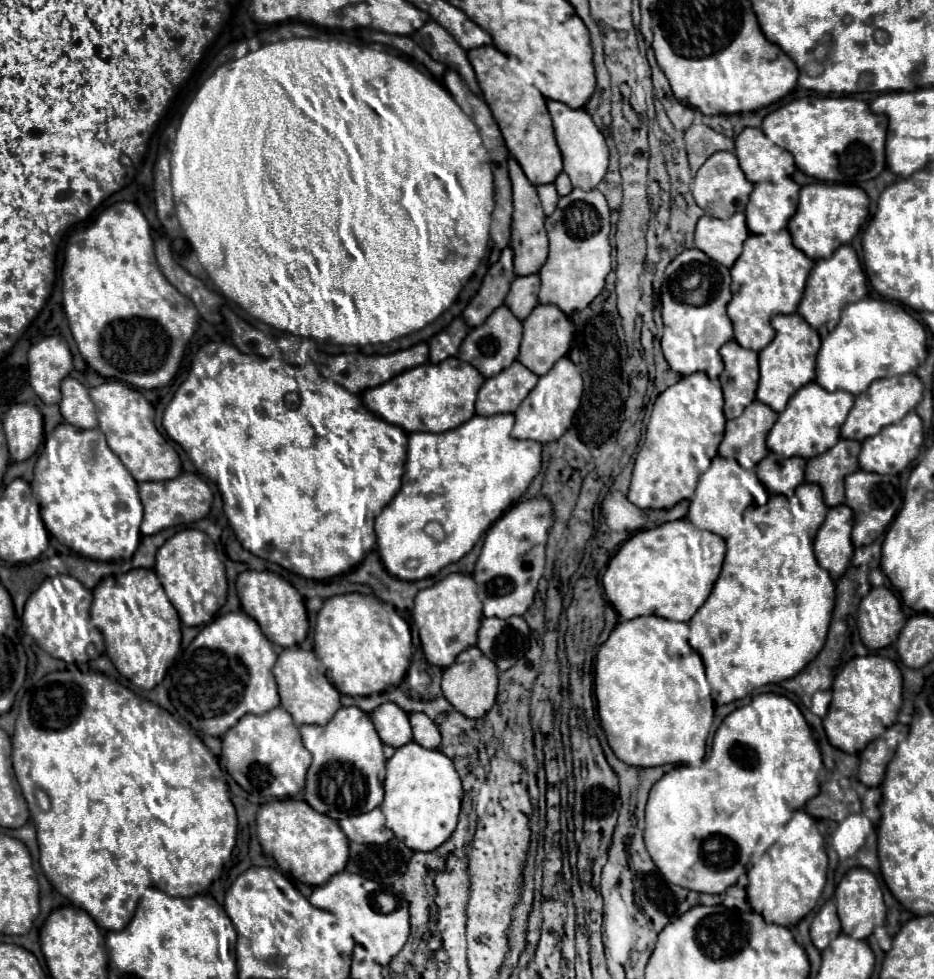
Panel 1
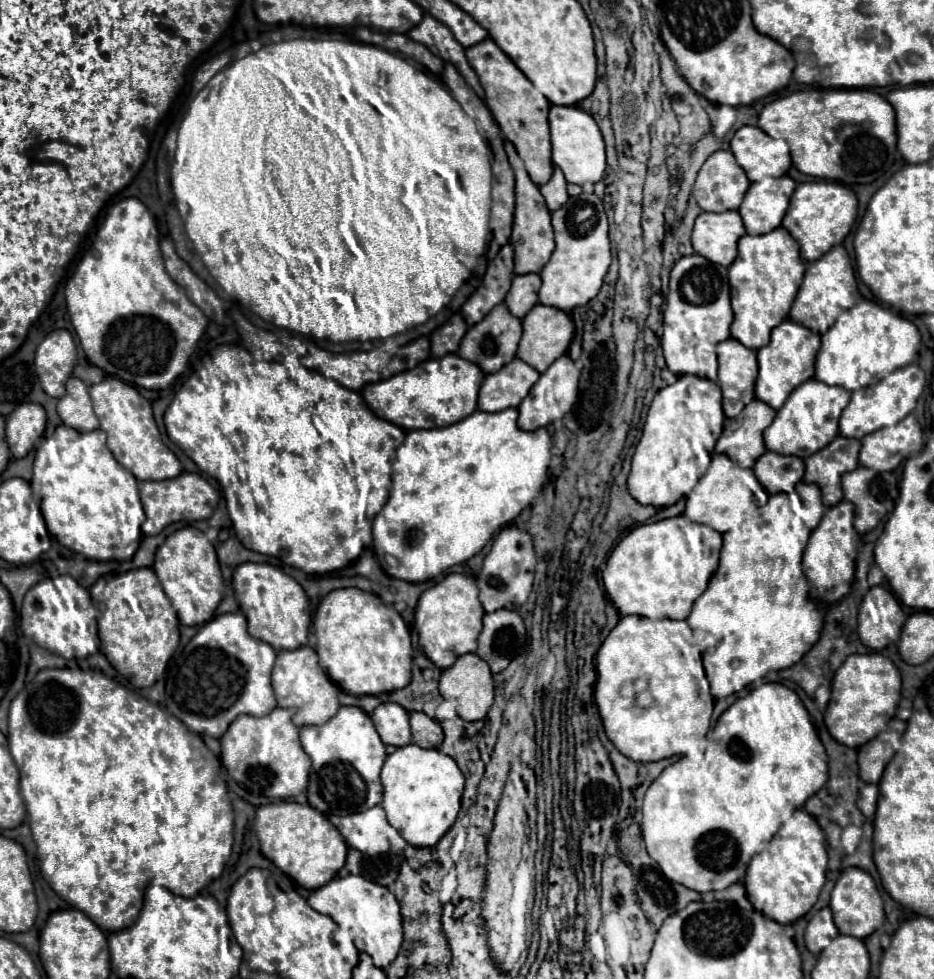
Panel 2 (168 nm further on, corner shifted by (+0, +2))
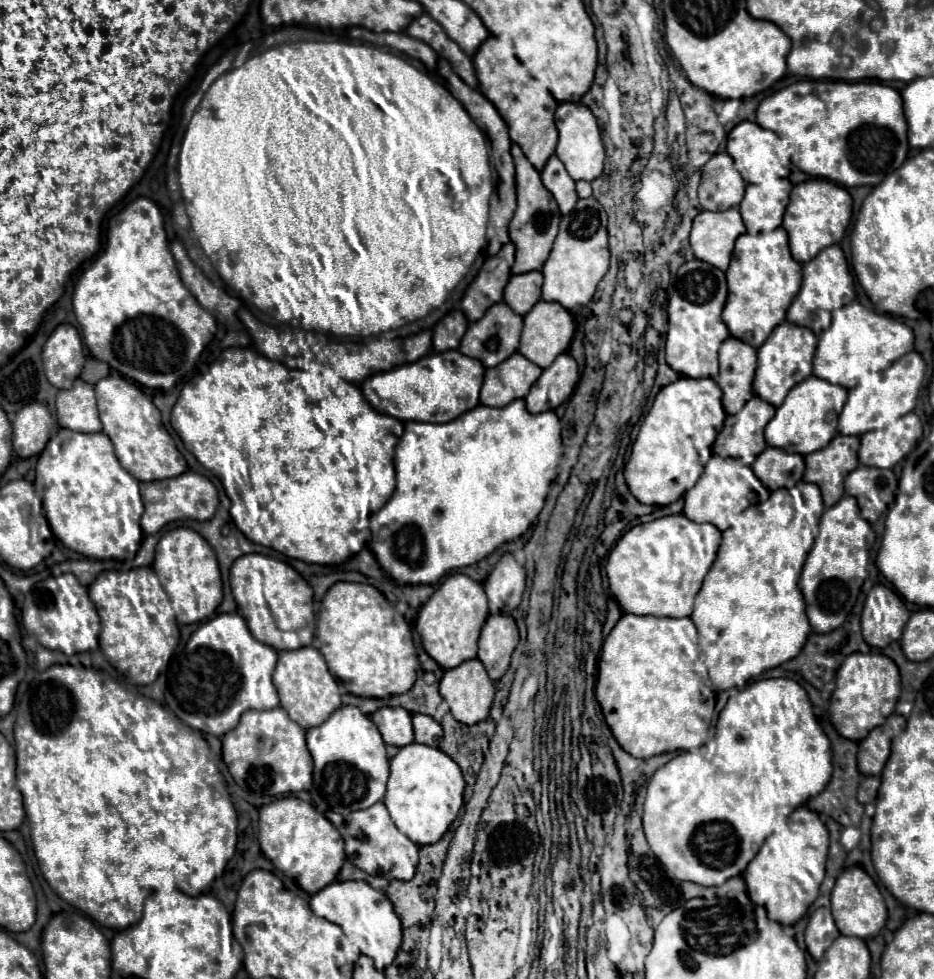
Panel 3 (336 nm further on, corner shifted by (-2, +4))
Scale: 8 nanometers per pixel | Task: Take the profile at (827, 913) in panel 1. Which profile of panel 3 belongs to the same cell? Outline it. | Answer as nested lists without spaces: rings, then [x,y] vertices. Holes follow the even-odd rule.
[[[820,907],[814,911],[814,915],[808,921],[806,927],[806,949],[808,953],[818,961],[822,959],[824,951],[832,945],[832,941],[838,937],[838,929],[834,925],[832,913],[828,907]]]

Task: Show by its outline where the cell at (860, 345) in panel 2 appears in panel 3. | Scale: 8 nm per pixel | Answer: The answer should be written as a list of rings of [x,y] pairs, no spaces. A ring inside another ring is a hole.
[[[854,301],[850,305],[832,311],[832,325],[822,333],[816,347],[814,375],[850,389],[858,385],[864,373],[884,371],[892,363],[896,363],[896,359],[900,359],[904,351],[912,349],[914,349],[914,333],[906,323],[902,323],[892,315],[876,313],[864,307],[862,303]]]

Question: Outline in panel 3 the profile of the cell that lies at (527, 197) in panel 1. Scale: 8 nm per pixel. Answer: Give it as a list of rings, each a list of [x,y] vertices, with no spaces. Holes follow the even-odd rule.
[[[516,143],[512,145],[512,157],[516,165],[516,195],[518,195],[518,207],[510,221],[510,241],[516,245],[516,263],[512,267],[512,273],[528,273],[542,269],[544,261],[548,259],[552,243],[558,235],[558,223],[562,215],[552,193],[542,185],[540,173],[530,165],[530,161],[524,157],[522,149]]]

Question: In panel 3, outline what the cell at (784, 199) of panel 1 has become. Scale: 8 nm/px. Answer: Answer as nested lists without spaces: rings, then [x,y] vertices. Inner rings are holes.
[[[780,177],[766,179],[762,183],[750,183],[746,187],[744,199],[738,205],[746,229],[750,233],[758,233],[758,231],[774,231],[776,227],[780,227],[780,219],[784,217],[784,207],[788,205],[790,189],[792,189],[790,179],[780,179]]]

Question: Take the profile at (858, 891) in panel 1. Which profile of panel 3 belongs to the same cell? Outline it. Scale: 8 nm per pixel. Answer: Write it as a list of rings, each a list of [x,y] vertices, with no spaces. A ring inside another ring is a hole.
[[[860,867],[844,869],[842,875],[836,879],[836,885],[832,889],[832,915],[842,935],[854,935],[860,939],[874,937],[886,925],[887,908],[882,895],[874,881]]]

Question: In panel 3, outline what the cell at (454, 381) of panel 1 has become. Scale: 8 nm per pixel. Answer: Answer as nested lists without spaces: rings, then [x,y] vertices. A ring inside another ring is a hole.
[[[460,351],[430,353],[416,363],[378,373],[362,383],[362,393],[370,405],[400,421],[448,423],[478,405],[478,395],[484,379],[484,365],[478,359],[468,359]]]

